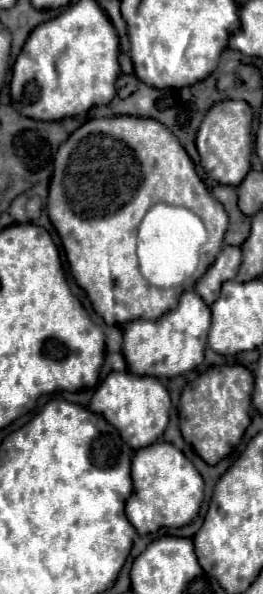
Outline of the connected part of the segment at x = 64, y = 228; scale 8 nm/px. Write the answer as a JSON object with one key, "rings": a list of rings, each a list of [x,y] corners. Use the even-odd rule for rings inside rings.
{"rings":[[[135,116],[97,118],[77,128],[59,146],[49,186],[47,212],[53,226],[59,232],[69,262],[69,270],[75,282],[87,292],[87,296],[93,302],[93,308],[103,316],[107,324],[121,326],[137,318],[157,320],[159,316],[177,306],[179,296],[183,292],[183,288],[155,290],[153,286],[147,286],[147,282],[143,282],[143,276],[139,274],[139,264],[135,258],[135,230],[143,220],[143,214],[155,202],[175,202],[179,206],[195,210],[195,214],[203,218],[209,232],[209,242],[207,246],[203,246],[201,264],[211,264],[223,246],[223,236],[227,232],[227,212],[223,210],[223,204],[219,200],[211,198],[209,190],[197,176],[195,166],[187,156],[185,148],[179,144],[177,136],[171,130],[167,130],[161,122],[153,118],[135,118]],[[215,214],[217,214],[217,242],[219,242],[217,248],[215,248]]]}

